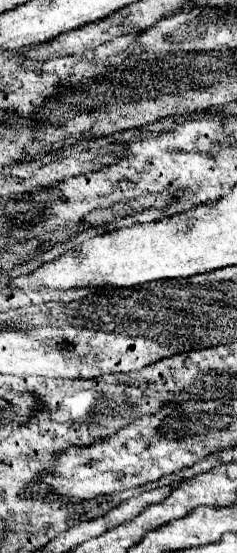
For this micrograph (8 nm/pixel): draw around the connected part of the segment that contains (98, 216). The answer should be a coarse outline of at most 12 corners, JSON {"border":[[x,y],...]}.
{"border":[[112,208],[94,210],[84,216],[84,228],[108,224],[116,212]]}

